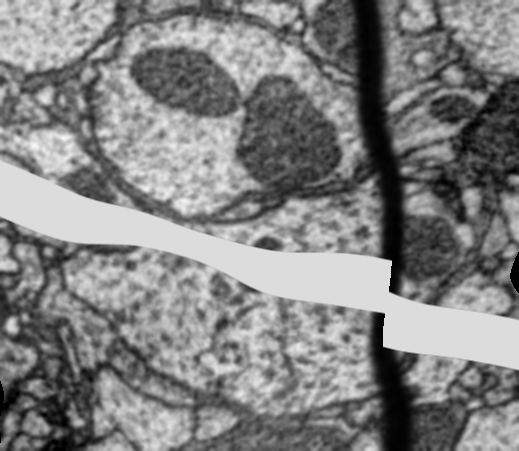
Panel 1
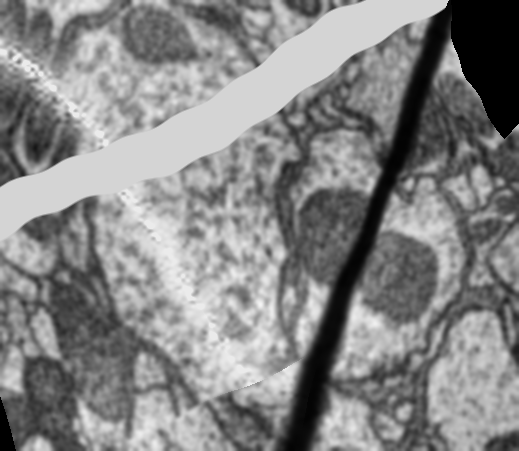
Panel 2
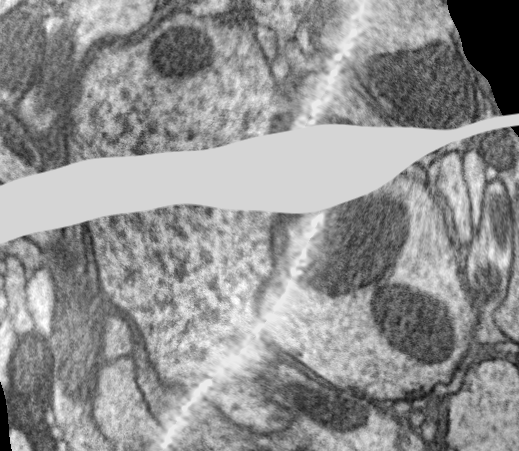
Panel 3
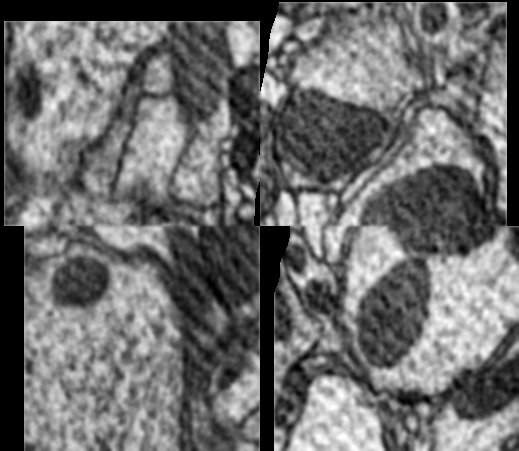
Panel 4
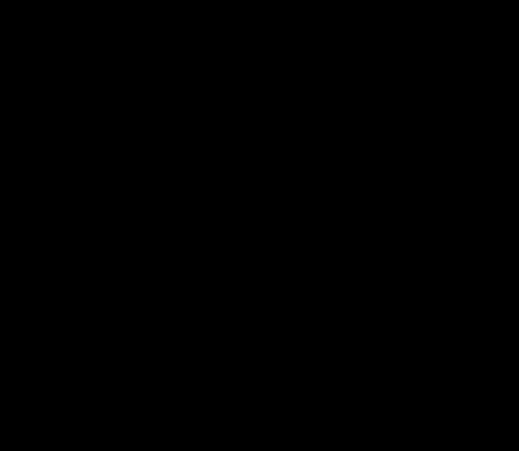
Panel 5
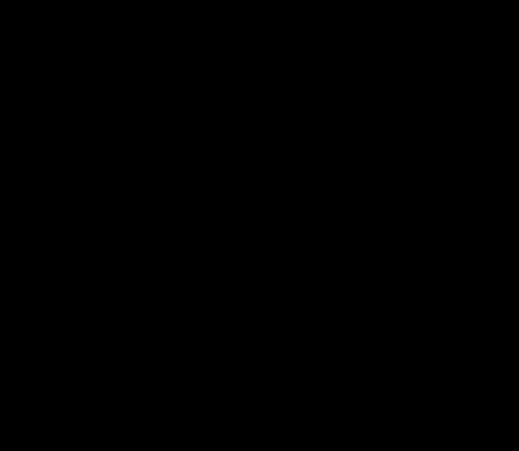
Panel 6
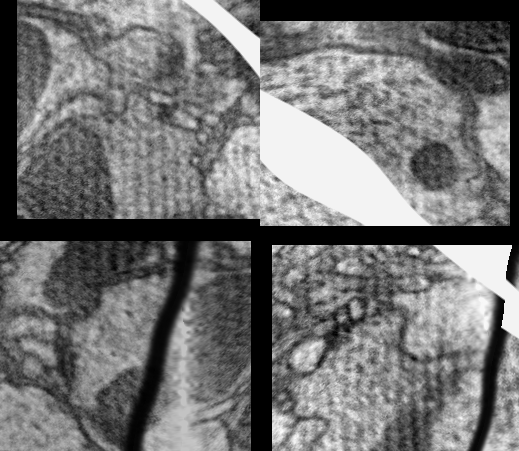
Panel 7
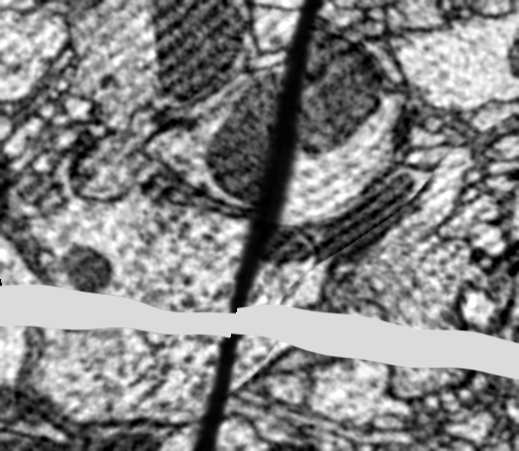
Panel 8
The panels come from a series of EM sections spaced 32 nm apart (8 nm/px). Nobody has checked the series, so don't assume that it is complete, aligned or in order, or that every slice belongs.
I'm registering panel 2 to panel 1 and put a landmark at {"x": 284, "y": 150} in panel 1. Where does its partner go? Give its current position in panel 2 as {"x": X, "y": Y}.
{"x": 337, "y": 241}

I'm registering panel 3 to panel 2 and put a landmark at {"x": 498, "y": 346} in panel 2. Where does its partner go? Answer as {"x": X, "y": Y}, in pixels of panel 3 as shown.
{"x": 517, "y": 389}

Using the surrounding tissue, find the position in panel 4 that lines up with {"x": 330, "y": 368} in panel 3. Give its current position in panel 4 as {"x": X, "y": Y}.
{"x": 481, "y": 345}

